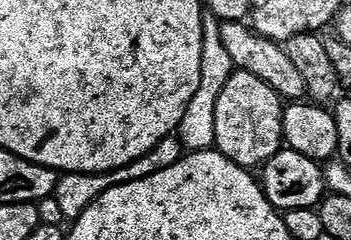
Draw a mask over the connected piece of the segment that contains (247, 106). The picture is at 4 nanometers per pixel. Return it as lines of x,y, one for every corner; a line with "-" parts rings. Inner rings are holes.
239,70
233,72
226,86
222,86
222,94
218,94
218,106
214,114
215,147
219,155
249,170
259,169
285,143
284,109
281,97
266,82
250,73

